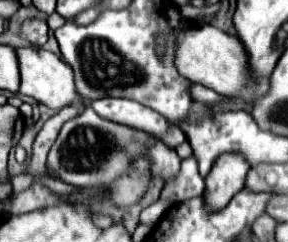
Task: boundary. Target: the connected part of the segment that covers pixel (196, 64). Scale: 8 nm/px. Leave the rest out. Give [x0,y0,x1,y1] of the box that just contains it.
[175,20,269,102]

